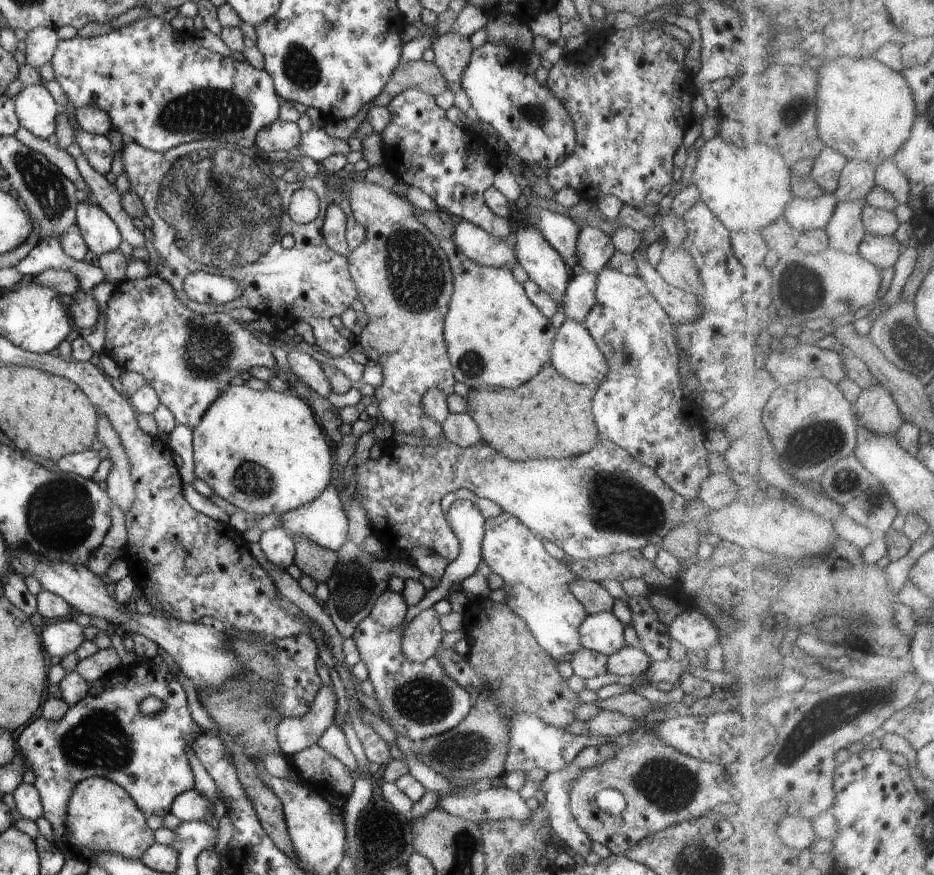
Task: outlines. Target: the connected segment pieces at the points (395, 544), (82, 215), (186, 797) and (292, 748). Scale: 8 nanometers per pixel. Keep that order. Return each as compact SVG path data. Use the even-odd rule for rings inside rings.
M600 440L600 444L596 444L596 448L592 452L588 452L584 456L578 456L578 458L570 458L570 460L532 460L530 458L530 460L526 459L522 462L510 460L506 455L484 444L472 445L463 449L450 442L444 444L442 448L429 445L424 447L411 447L410 445L395 446L388 443L381 457L369 459L368 464L362 464L356 467L355 494L361 497L361 507L366 511L371 524L372 534L378 537L384 544L384 549L386 552L389 552L388 558L391 559L393 556L395 561L410 560L411 556L408 551L416 547L426 547L438 554L438 556L445 558L448 562L455 558L460 552L459 540L449 527L447 518L440 507L440 501L449 492L455 492L456 490L460 490L460 488L467 488L479 497L492 500L492 502L500 506L504 513L518 518L520 522L523 522L532 532L538 534L540 538L546 538L546 540L553 542L558 548L562 548L569 557L578 560L597 559L598 557L605 557L612 553L621 553L624 551L642 552L647 544L655 544L657 548L662 548L662 538L671 529L679 527L683 518L695 515L696 513L695 510L688 509L688 501L683 496L676 494L656 474L655 470L638 462L625 448L620 448L618 445L612 444L612 442L606 442L606 440Z
M81 200L75 213L76 225L90 250L92 260L96 261L100 255L118 249L123 241L119 228L100 205Z
M192 789L184 791L174 799L170 813L183 822L207 820L212 826L218 826L221 823L214 814L214 808L215 806L210 803L210 800L204 794L200 794L197 789Z
M323 686L313 702L312 708L299 717L284 717L276 725L276 739L282 754L289 759L293 754L316 745L329 726L334 725L336 714L334 689Z

